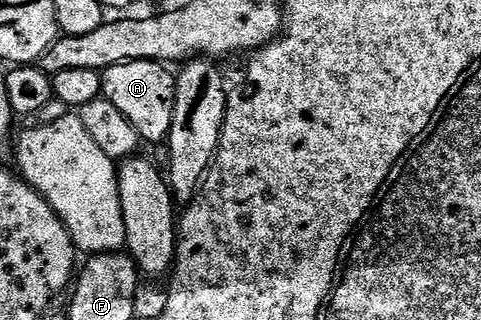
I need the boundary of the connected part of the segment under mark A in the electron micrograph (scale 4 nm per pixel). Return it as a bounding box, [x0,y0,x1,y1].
[101,60,176,145]

